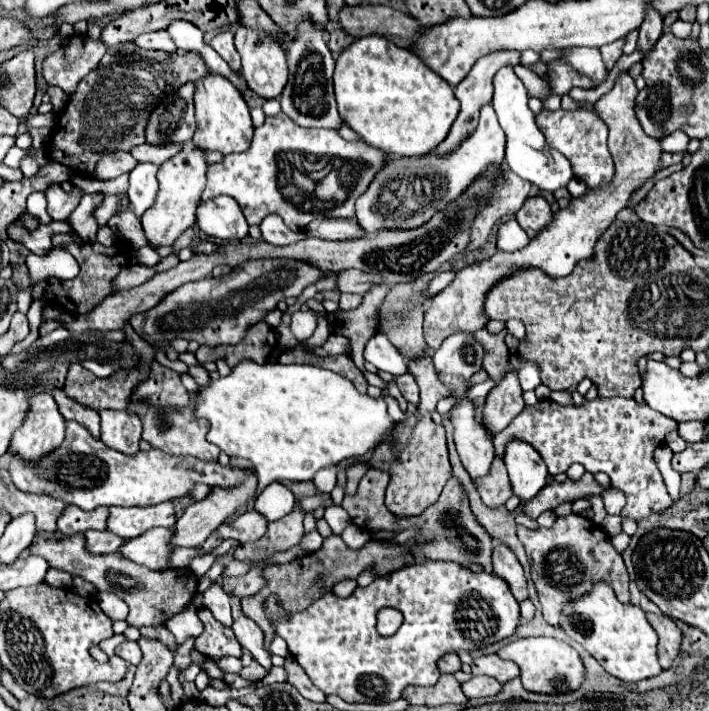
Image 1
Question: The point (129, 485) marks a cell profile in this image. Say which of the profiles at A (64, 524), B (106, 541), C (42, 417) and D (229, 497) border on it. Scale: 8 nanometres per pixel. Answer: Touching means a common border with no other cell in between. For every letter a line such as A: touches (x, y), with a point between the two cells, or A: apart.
A: touches (87, 509)
B: apart
C: touches (44, 456)
D: touches (236, 486)

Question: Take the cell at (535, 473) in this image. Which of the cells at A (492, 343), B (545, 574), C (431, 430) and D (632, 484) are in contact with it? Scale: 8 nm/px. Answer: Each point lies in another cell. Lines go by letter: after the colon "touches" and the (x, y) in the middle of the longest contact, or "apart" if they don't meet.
A: apart
B: apart
C: apart
D: touches (533, 448)

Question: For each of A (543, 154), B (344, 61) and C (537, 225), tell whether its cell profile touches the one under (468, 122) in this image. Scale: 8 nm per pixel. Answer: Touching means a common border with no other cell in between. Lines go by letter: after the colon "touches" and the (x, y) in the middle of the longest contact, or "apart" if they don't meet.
A: touches (492, 80)
B: touches (453, 121)
C: apart

